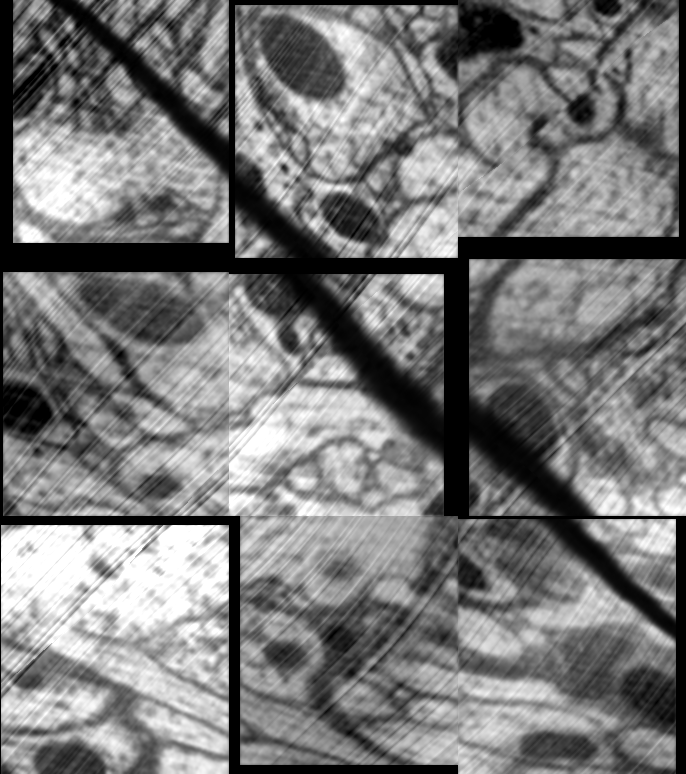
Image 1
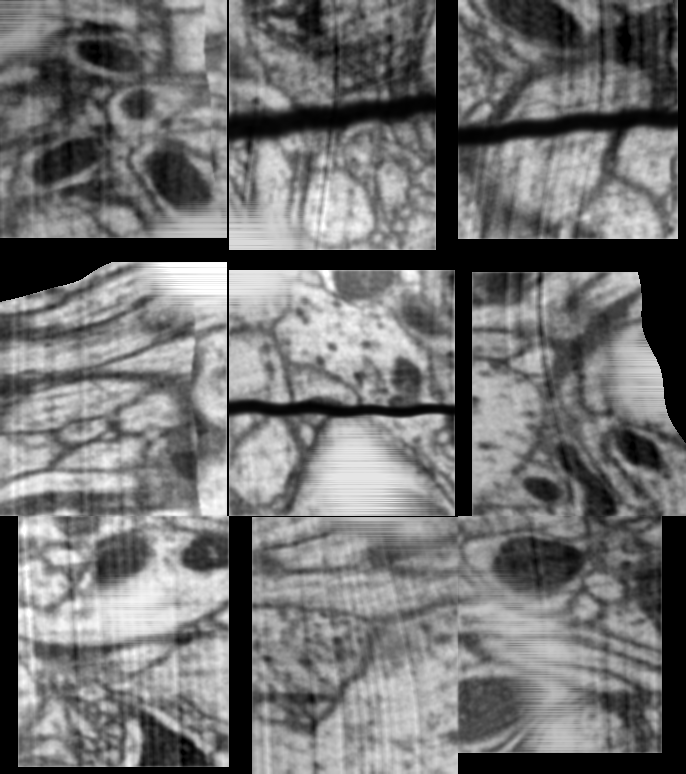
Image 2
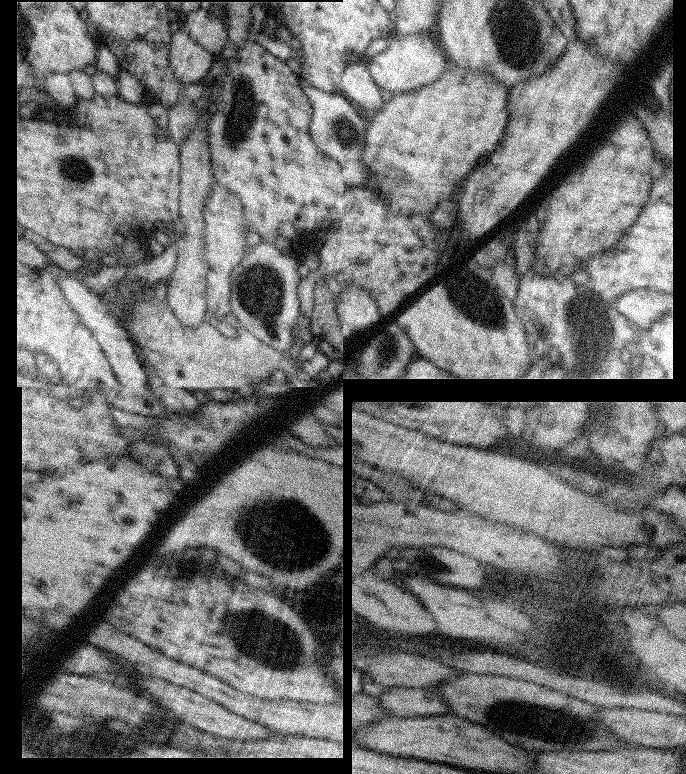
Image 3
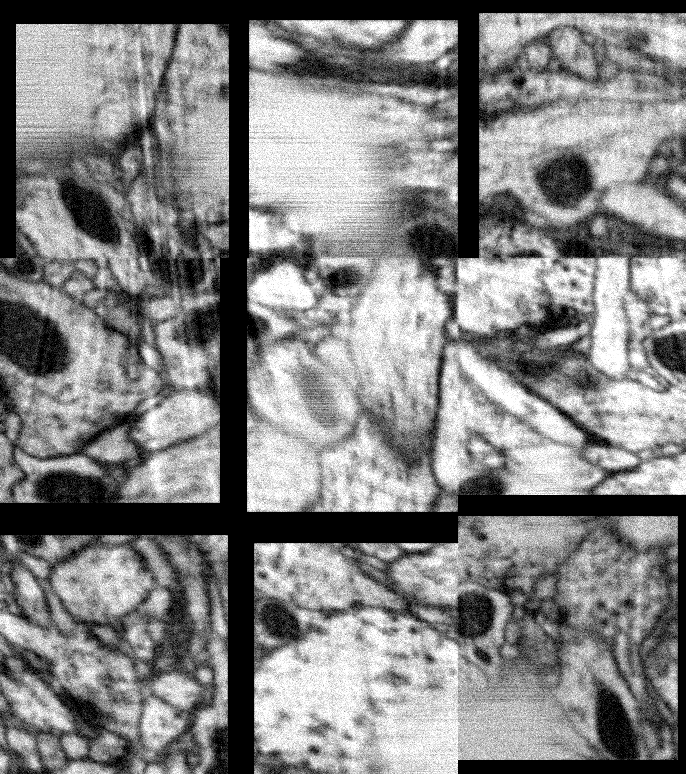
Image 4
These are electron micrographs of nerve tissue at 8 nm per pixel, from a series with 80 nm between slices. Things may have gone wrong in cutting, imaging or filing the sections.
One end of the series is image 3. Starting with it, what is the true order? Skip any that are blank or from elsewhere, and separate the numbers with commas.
3, 4, 1, 2

